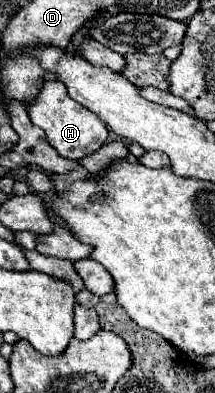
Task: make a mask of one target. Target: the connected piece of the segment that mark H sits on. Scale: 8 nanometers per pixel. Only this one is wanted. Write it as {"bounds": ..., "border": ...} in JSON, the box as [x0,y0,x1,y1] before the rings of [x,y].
{"bounds":[26,81,108,159],"border":[[[44,81],[38,95],[26,105],[26,111],[32,119],[32,123],[46,133],[46,141],[56,149],[56,153],[64,159],[82,159],[96,149],[100,149],[108,139],[108,129],[102,123],[102,119],[92,113],[90,109],[84,109],[74,99],[68,99],[66,87],[60,81]]]}

